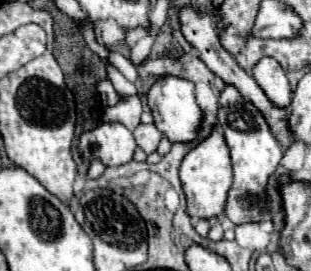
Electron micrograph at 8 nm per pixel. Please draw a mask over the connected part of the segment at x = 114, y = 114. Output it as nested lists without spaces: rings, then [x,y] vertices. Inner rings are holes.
[[[137,96],[123,100],[111,108],[105,108],[103,122],[121,122],[129,130],[135,130],[141,116],[141,100]]]

